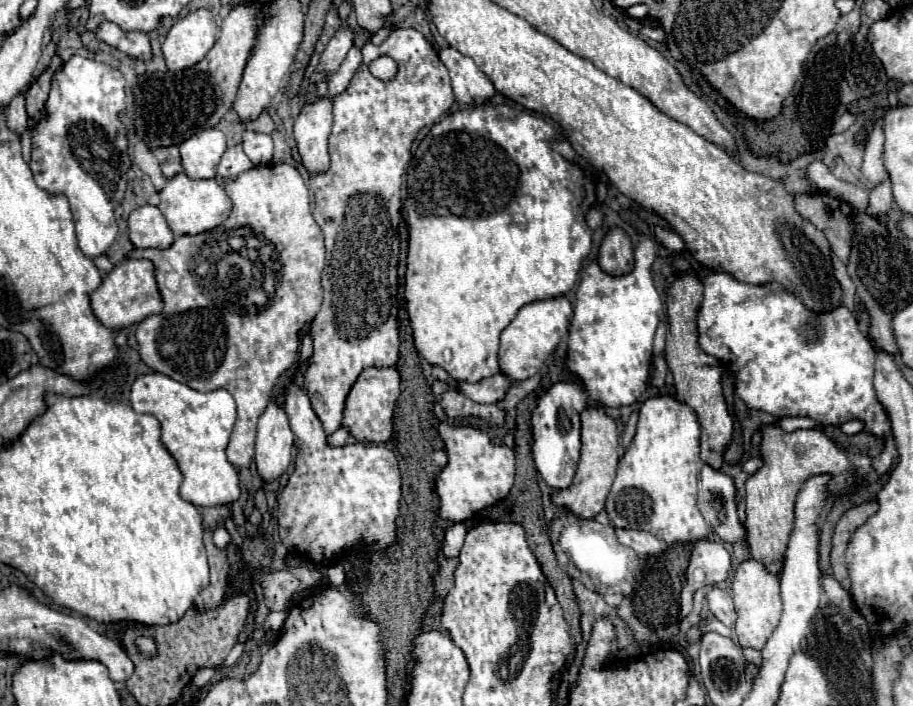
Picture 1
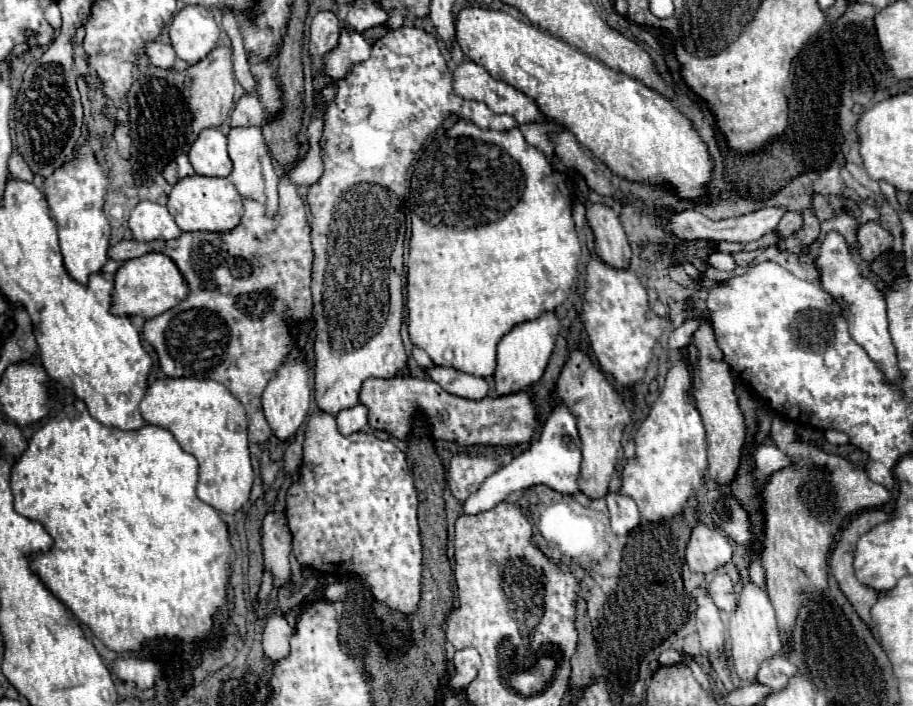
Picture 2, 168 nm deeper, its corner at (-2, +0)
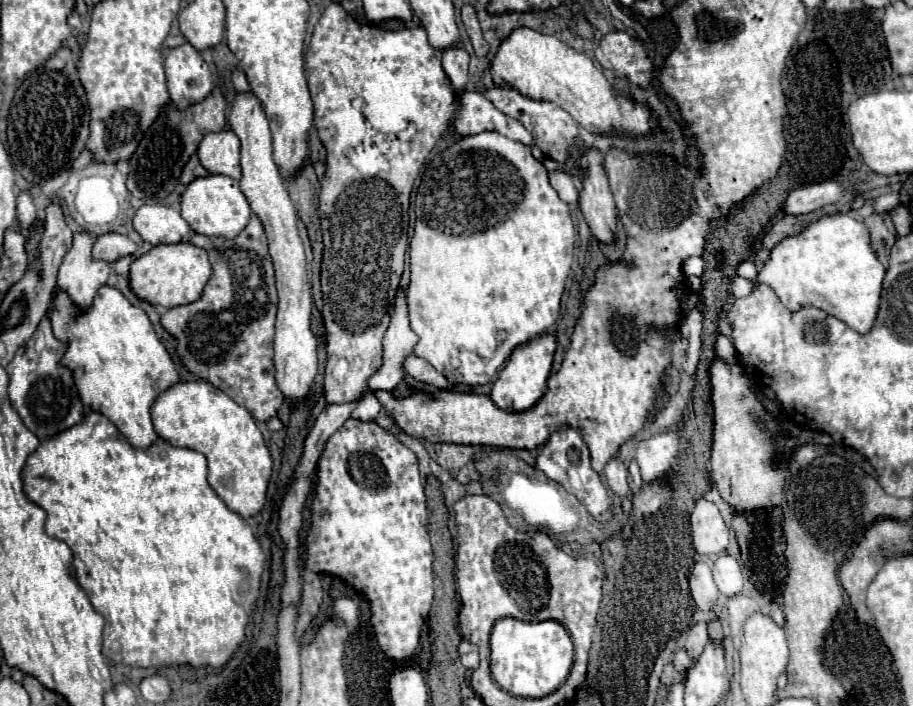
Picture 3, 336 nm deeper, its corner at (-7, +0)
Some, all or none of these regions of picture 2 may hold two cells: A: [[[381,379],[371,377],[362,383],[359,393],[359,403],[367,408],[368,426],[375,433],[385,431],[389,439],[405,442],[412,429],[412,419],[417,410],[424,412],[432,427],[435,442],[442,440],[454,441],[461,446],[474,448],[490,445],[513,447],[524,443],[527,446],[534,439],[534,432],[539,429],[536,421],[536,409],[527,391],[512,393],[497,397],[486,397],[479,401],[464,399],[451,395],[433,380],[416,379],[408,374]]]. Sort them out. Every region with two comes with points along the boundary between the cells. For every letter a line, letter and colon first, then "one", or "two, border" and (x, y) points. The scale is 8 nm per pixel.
A: one

